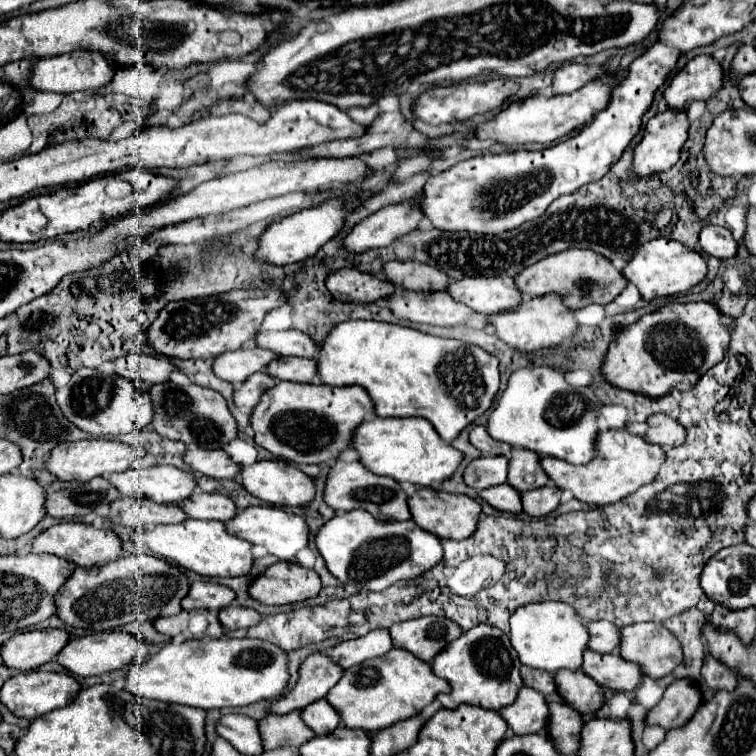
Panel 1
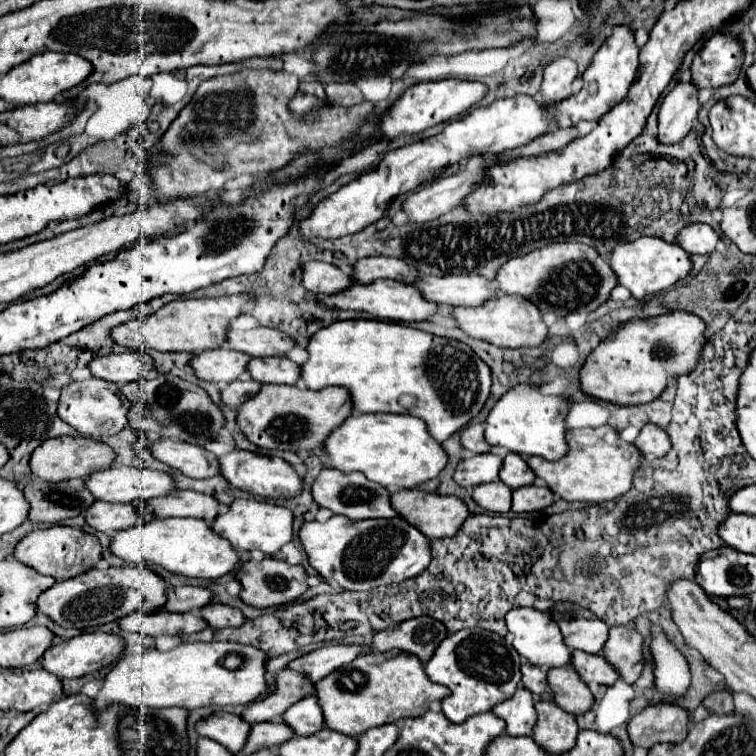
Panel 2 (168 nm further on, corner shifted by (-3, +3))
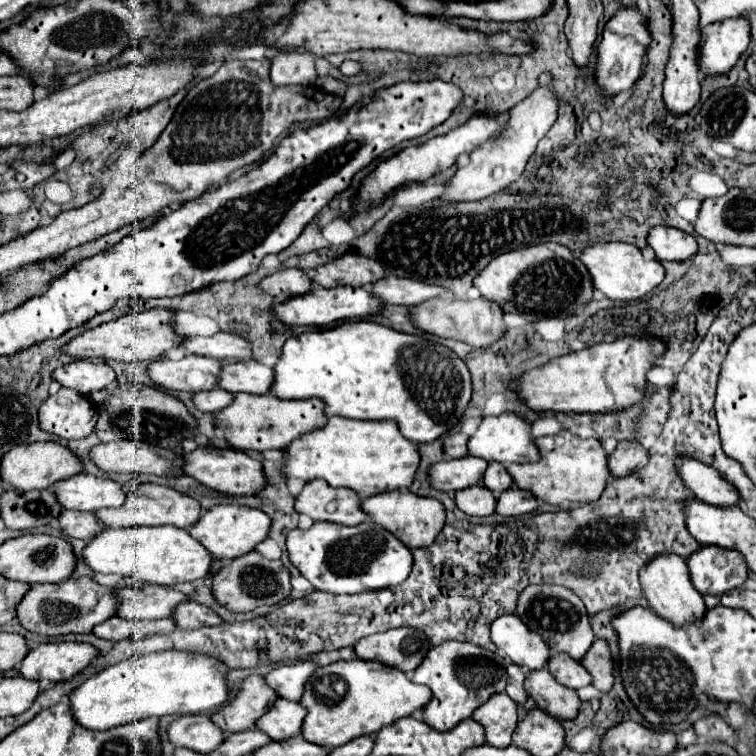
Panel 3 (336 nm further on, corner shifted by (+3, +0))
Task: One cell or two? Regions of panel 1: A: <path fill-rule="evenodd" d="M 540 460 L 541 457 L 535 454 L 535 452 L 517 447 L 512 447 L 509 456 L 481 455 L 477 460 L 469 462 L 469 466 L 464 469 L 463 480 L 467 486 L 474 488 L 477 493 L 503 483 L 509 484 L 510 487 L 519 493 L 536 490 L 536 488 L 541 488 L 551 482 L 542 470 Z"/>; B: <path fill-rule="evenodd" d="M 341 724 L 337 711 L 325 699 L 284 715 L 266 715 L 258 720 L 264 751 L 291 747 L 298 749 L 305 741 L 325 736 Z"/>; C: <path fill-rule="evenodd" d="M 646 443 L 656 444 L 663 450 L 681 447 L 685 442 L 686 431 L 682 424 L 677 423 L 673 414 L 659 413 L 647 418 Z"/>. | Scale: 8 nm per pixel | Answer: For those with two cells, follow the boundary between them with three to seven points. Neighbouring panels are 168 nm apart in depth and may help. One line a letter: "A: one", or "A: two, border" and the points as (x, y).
A: two, border (509, 456), (505, 473), (506, 482)
B: two, border (300, 711), (300, 719), (314, 734)
C: one

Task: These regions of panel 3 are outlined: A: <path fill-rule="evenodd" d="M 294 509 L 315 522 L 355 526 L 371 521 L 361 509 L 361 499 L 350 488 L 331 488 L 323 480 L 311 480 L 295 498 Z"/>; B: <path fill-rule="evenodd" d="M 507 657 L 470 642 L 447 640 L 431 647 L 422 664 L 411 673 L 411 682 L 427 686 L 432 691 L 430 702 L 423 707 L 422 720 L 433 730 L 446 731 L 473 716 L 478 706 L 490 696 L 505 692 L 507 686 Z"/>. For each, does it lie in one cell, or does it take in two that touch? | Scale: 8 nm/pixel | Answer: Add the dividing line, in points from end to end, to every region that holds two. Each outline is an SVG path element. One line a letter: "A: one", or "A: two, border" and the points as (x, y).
A: one
B: one

